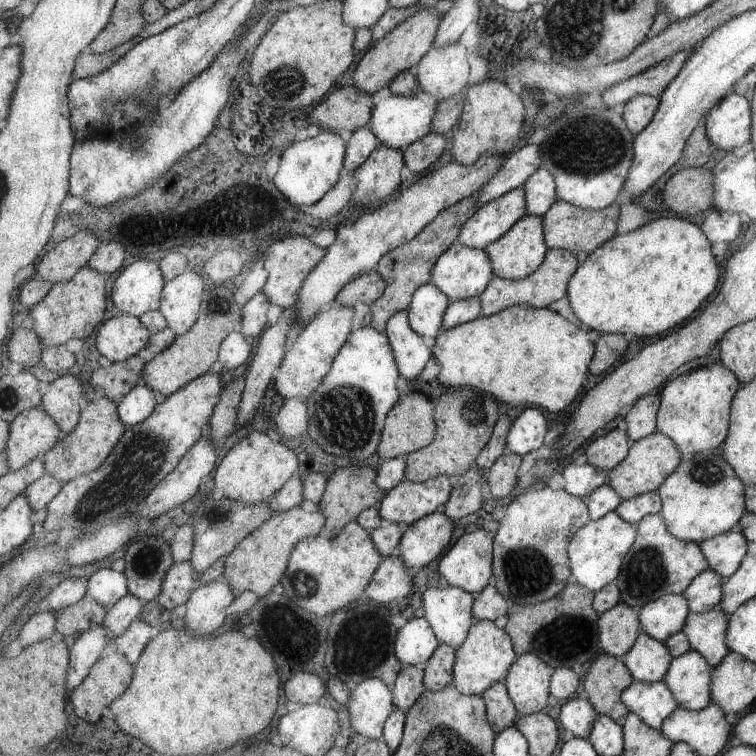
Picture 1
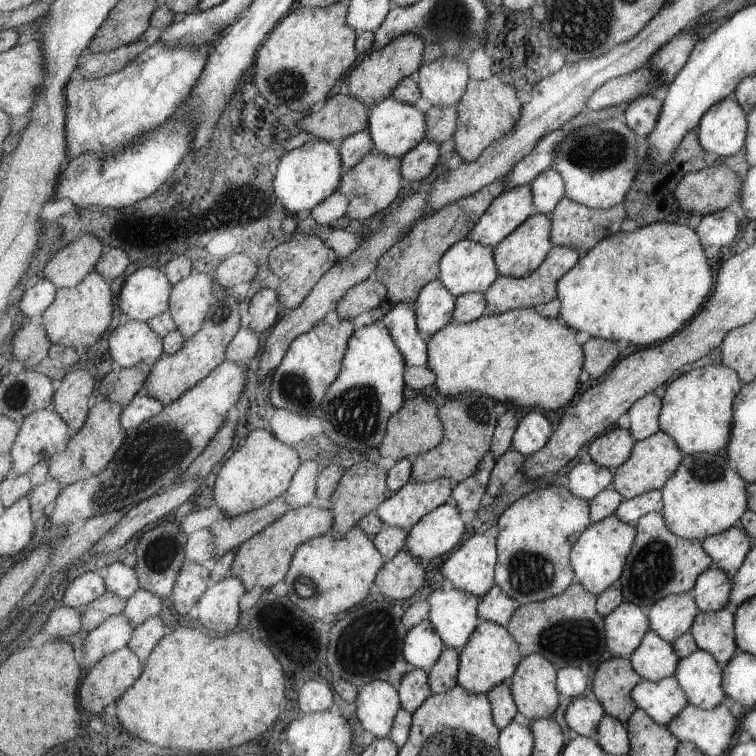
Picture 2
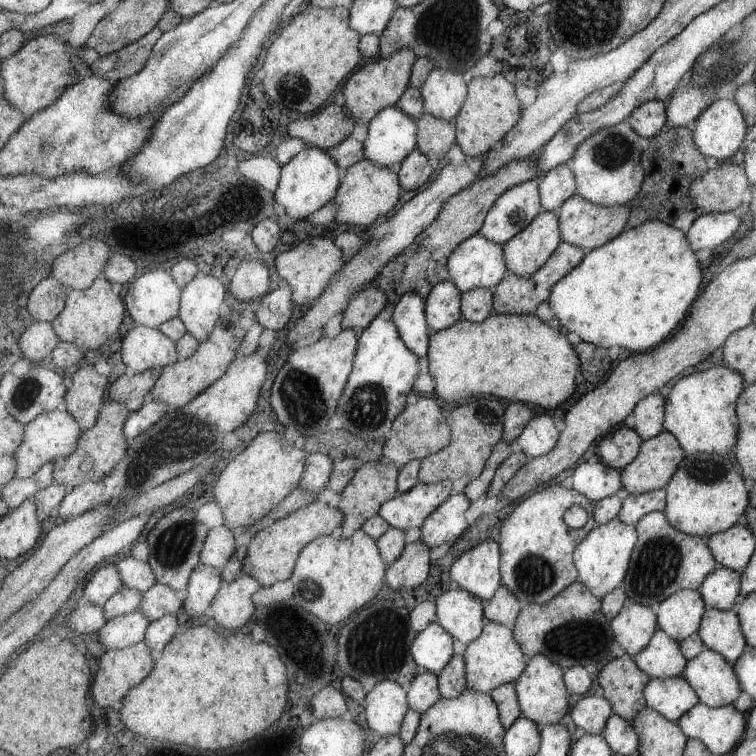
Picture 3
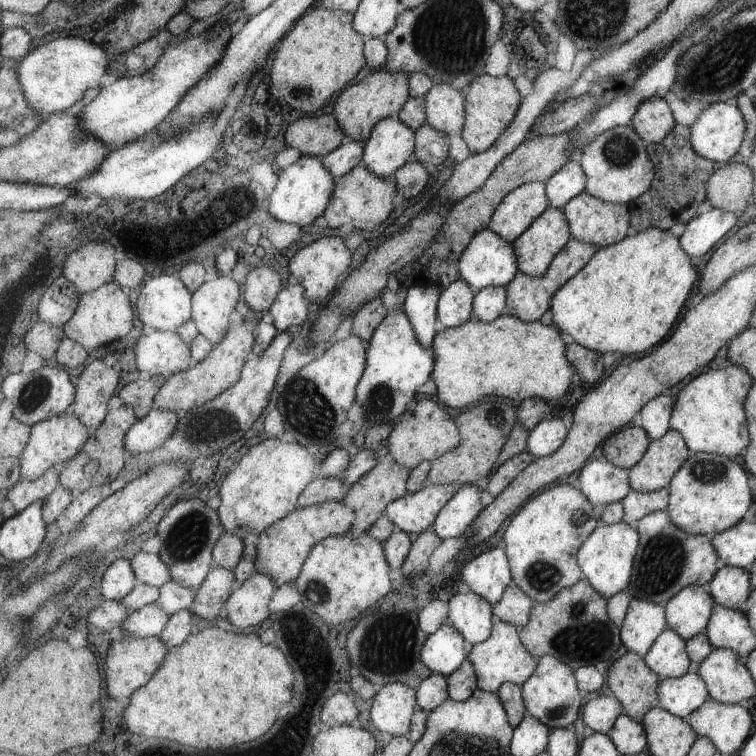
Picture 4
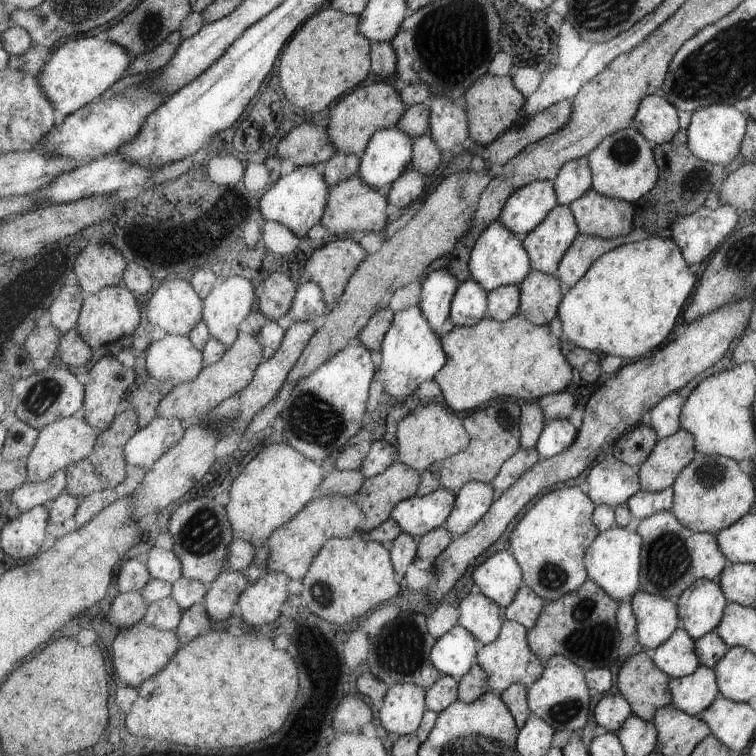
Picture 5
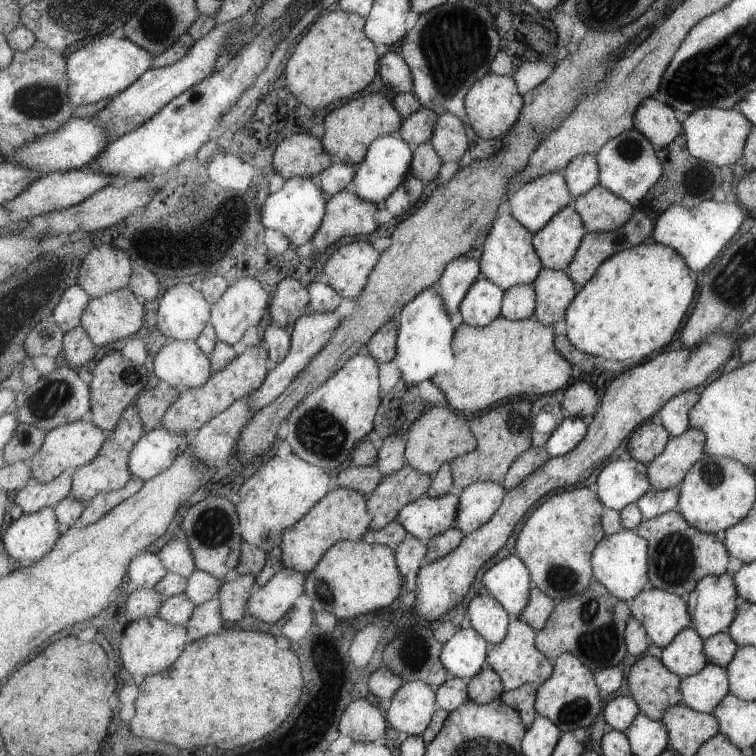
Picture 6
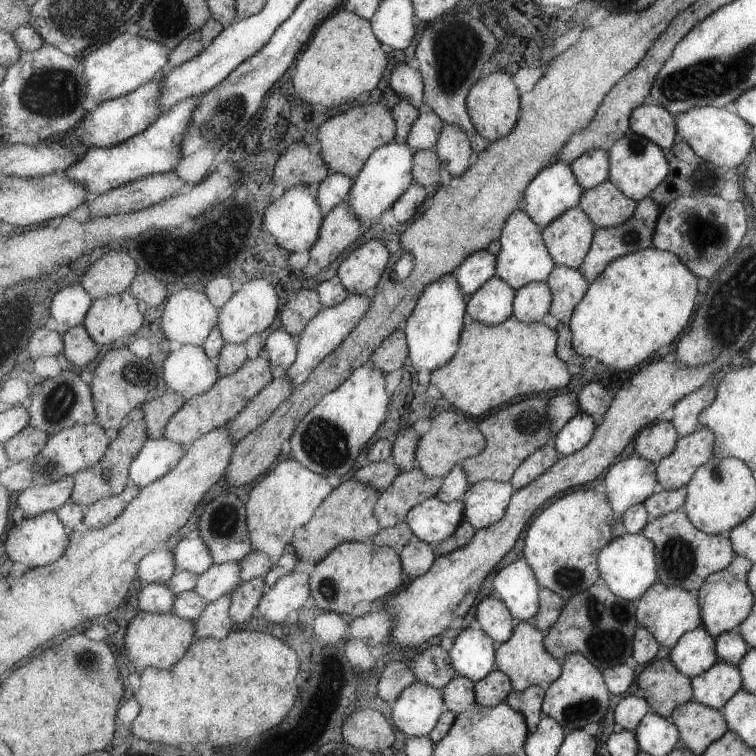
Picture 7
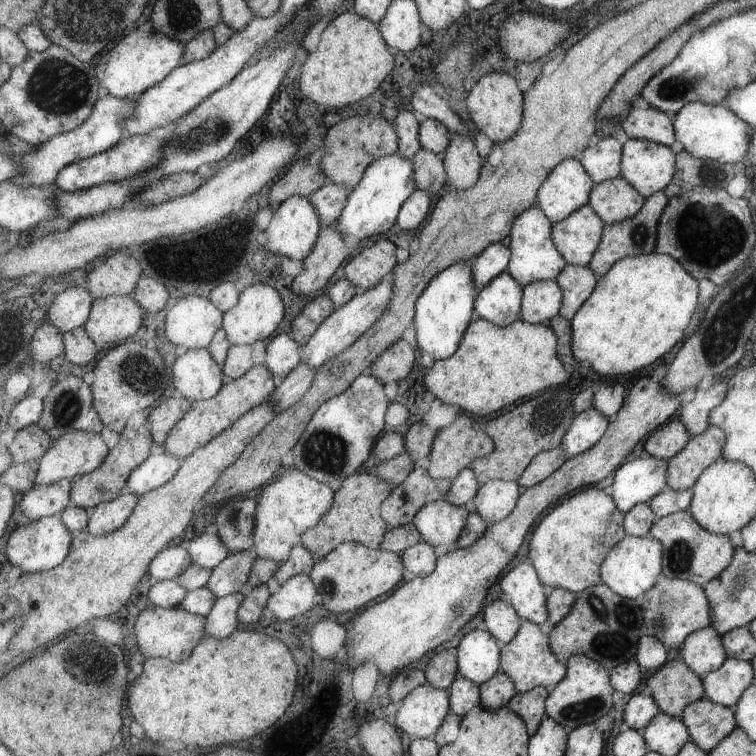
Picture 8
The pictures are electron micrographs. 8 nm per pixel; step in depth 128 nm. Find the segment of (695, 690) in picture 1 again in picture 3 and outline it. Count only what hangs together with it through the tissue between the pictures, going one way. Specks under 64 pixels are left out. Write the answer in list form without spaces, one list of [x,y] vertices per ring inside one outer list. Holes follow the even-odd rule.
[[[705,649],[697,658],[688,662],[686,672],[683,674],[689,682],[698,690],[702,702],[710,707],[729,706],[741,696],[742,686],[736,673],[734,663],[719,651]]]

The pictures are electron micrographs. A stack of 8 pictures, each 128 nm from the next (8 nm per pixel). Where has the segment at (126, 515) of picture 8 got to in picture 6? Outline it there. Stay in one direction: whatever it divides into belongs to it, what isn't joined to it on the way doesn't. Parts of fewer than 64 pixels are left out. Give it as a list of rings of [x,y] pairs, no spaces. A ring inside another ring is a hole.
[[[133,477],[127,486],[121,490],[113,491],[111,494],[98,494],[91,502],[88,503],[86,509],[81,515],[81,523],[85,525],[94,525],[103,520],[119,503],[125,502],[128,498],[135,496],[143,487],[145,482],[141,479]]]

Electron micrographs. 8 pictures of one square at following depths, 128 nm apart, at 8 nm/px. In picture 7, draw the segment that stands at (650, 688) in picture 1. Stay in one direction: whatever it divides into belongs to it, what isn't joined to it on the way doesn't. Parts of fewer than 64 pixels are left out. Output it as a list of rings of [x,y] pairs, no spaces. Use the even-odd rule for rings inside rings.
[[[724,661],[717,662],[707,673],[692,678],[693,702],[711,706],[722,711],[739,690],[743,689],[743,678],[739,665],[733,666]]]

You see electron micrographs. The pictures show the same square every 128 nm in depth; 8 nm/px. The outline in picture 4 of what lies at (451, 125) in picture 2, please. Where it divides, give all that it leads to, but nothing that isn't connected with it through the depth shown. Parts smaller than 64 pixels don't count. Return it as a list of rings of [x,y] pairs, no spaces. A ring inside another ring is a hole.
[[[429,123],[415,131],[416,151],[414,159],[422,162],[427,168],[443,166],[449,156],[451,138],[445,133],[435,130]]]

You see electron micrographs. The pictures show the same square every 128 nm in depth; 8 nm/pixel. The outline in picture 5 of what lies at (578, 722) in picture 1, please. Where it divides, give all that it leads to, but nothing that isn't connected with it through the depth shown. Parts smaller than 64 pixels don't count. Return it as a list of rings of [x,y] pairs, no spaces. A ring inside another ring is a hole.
[[[618,692],[604,696],[594,708],[593,713],[599,725],[604,726],[609,731],[618,733],[623,728],[623,725],[626,724],[626,720],[634,714],[634,708],[631,706],[631,703]]]

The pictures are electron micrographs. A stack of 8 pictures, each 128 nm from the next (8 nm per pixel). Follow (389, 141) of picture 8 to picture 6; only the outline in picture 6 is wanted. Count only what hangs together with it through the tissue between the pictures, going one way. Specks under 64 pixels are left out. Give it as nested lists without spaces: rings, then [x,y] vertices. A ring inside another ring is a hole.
[[[381,92],[357,97],[336,107],[324,118],[323,148],[336,162],[357,166],[365,160],[367,151],[376,138],[398,135],[403,119],[409,119],[421,107],[421,101],[413,92],[396,94],[392,104],[387,100],[385,93]]]

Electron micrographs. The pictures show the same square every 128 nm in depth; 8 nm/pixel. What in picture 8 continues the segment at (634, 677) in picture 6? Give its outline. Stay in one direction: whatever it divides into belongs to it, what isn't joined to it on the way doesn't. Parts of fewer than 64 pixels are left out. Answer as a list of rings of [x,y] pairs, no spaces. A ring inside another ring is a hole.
[[[682,658],[667,661],[647,684],[662,712],[677,718],[682,718],[687,706],[706,697],[702,678]]]

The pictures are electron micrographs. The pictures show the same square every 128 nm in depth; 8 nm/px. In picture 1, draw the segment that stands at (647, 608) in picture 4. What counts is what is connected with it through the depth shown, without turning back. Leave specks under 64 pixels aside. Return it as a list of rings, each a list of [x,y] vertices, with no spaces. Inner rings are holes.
[[[623,602],[600,615],[598,623],[604,652],[622,660],[642,631],[638,611]]]

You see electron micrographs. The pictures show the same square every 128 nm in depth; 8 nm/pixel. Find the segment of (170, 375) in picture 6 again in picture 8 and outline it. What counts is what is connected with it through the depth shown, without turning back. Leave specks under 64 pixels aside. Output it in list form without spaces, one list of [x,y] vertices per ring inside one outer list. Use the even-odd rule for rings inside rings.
[[[208,348],[178,353],[172,366],[172,380],[176,393],[192,402],[212,399],[225,385],[222,366],[215,362]]]

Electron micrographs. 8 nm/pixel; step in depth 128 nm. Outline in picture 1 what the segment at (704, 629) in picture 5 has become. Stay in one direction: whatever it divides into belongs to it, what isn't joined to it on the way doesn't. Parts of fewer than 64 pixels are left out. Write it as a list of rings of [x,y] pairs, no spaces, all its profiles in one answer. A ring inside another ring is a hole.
[[[679,593],[666,594],[638,611],[642,631],[664,643],[683,631],[690,612],[688,598]]]

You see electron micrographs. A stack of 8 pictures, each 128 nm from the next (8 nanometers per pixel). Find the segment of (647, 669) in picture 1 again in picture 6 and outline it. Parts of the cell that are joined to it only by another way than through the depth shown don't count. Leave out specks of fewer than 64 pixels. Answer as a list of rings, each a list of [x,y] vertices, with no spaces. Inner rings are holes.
[[[685,629],[678,634],[669,646],[666,646],[662,651],[662,661],[667,665],[669,670],[684,677],[690,677],[701,672],[710,662],[704,651],[705,639],[695,629]]]

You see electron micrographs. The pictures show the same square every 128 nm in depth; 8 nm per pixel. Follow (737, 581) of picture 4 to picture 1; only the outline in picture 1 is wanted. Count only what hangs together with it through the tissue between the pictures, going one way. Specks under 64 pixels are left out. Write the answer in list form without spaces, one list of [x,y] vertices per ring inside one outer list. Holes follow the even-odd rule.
[[[709,568],[702,572],[687,588],[685,596],[690,602],[690,610],[706,613],[720,606],[723,600],[725,579],[717,571]]]

